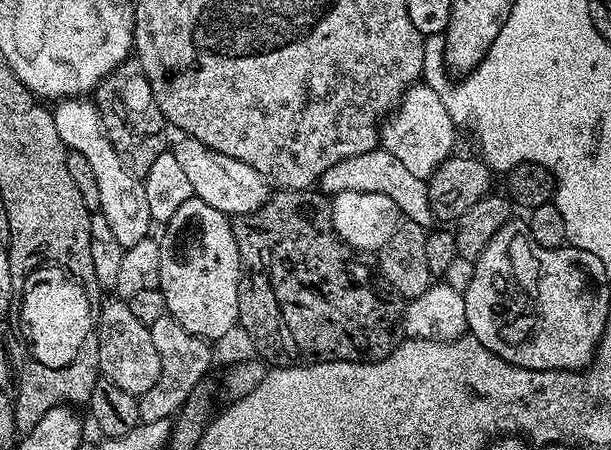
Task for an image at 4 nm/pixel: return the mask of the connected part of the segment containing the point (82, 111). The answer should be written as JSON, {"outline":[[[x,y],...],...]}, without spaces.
{"outline":[[[88,97],[61,99],[52,111],[54,125],[58,127],[58,137],[62,137],[69,151],[77,151],[86,161],[90,161],[90,169],[94,169],[94,178],[98,181],[98,197],[100,198],[99,214],[110,221],[110,229],[125,249],[137,245],[138,241],[149,238],[154,220],[150,217],[150,203],[146,201],[146,189],[143,182],[129,171],[118,157],[116,150],[110,145],[108,136],[100,126],[100,113],[95,102]]]}

